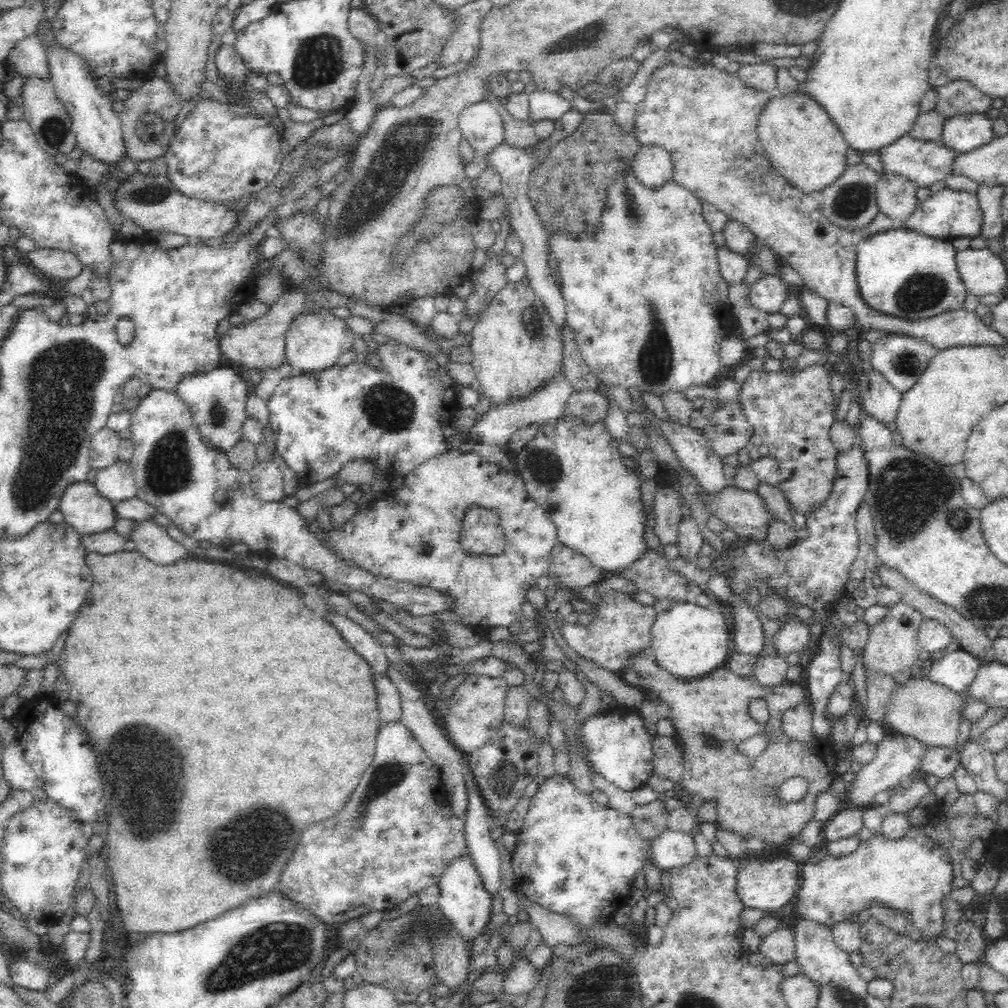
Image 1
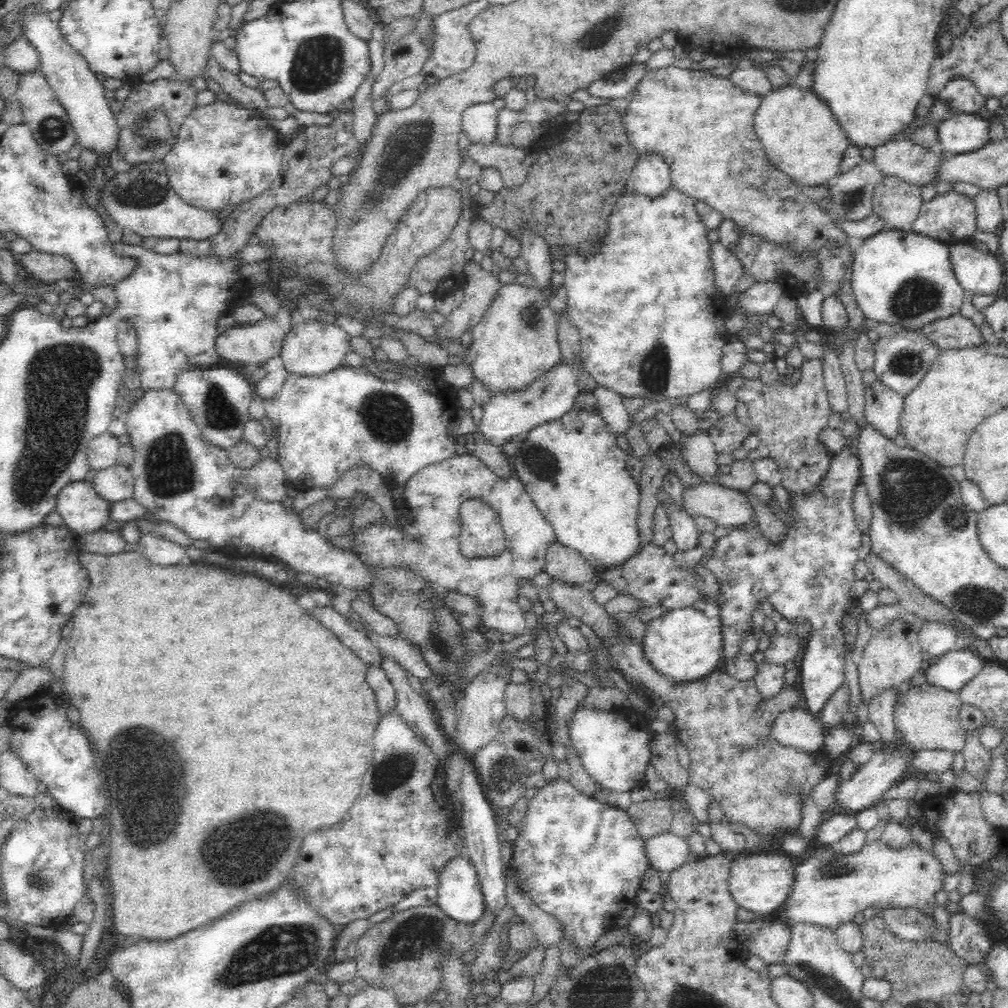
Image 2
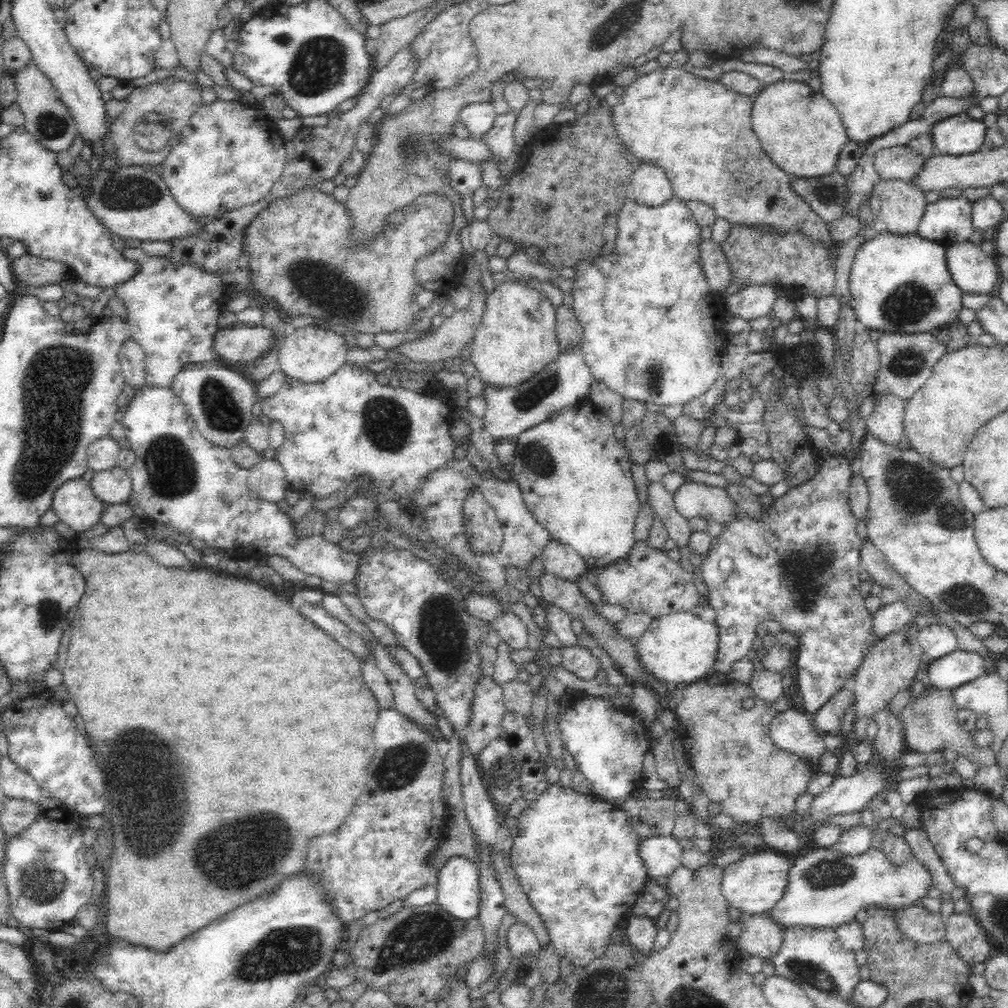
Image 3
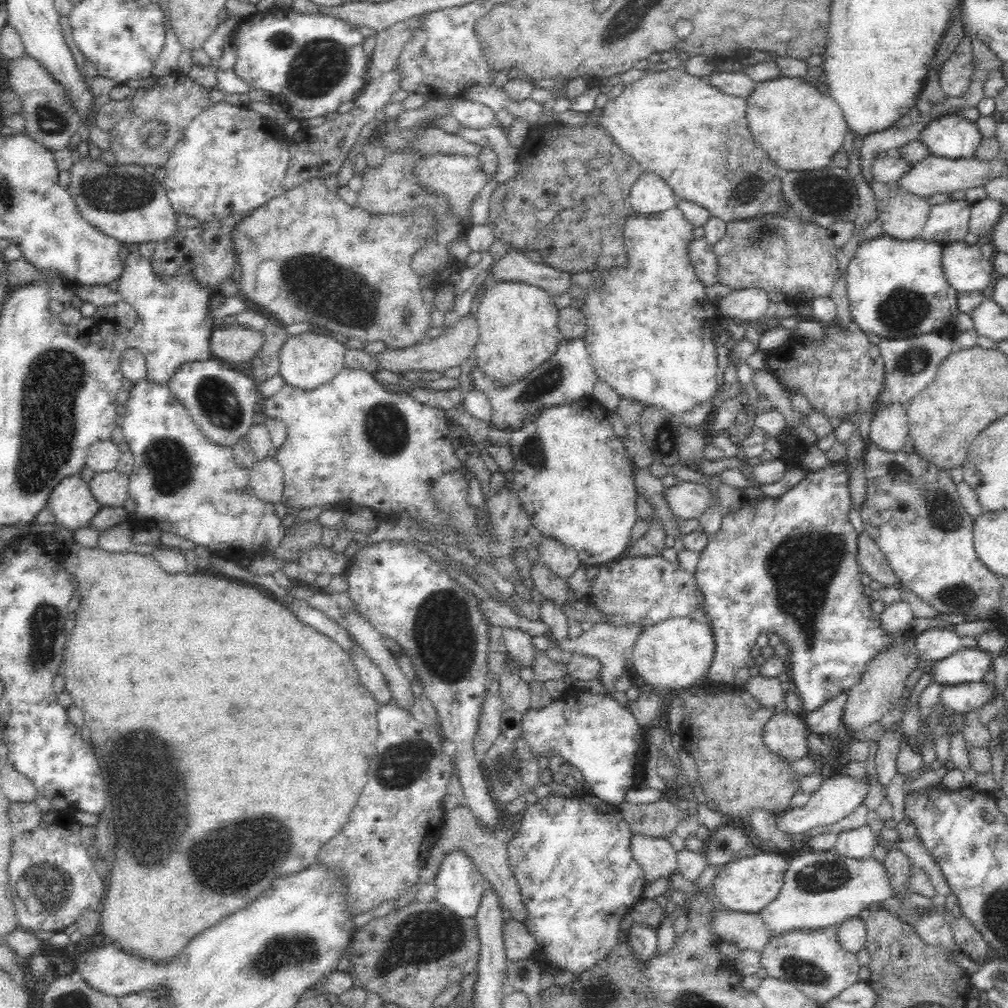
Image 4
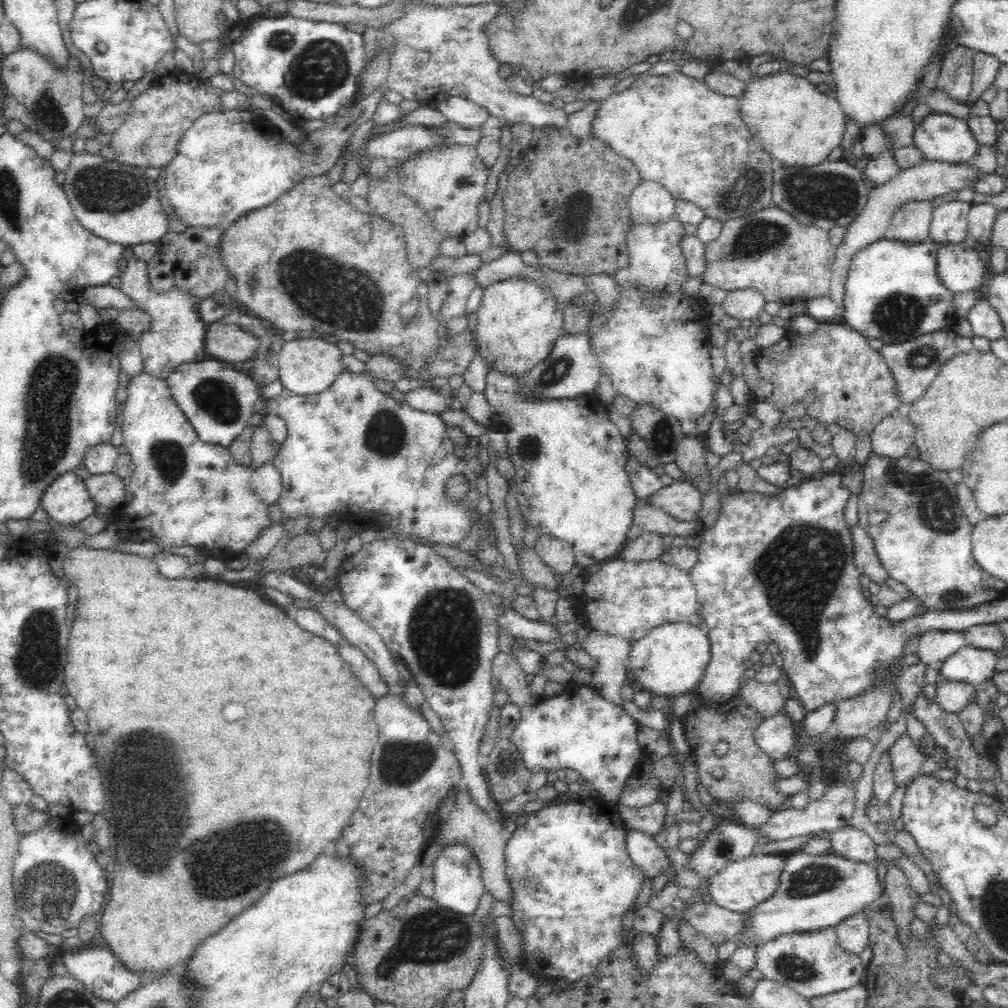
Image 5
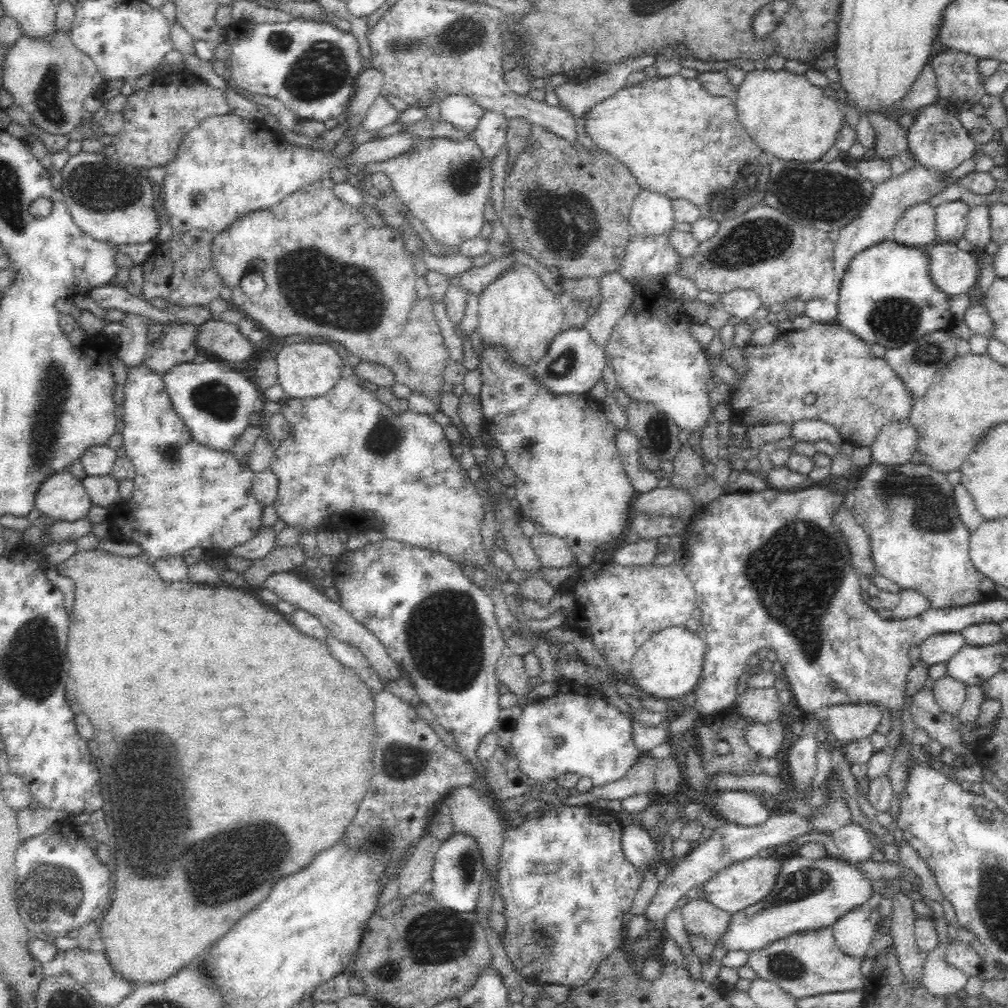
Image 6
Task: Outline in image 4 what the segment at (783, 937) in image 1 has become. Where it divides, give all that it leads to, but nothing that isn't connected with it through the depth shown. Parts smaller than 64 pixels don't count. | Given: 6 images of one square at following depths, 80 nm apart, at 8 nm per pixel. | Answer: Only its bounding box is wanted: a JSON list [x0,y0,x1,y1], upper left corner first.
[712,908,775,953]

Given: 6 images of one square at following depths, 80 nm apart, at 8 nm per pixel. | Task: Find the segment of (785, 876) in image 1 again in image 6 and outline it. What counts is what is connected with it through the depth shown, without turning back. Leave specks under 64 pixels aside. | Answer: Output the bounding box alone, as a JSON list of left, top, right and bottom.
[704,855,782,915]

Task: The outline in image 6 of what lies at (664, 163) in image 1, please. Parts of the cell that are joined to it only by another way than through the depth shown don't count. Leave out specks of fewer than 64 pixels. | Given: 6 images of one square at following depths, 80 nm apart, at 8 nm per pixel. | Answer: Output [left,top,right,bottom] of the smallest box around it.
[629,189,673,235]

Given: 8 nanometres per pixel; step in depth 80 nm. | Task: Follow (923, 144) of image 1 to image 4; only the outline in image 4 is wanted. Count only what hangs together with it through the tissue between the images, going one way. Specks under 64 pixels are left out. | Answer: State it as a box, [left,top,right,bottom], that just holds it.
[872,149,914,182]

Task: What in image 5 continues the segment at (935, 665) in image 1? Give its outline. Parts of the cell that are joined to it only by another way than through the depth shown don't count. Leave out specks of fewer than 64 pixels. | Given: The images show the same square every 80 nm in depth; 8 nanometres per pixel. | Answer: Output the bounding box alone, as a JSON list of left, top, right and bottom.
[939,644,997,686]

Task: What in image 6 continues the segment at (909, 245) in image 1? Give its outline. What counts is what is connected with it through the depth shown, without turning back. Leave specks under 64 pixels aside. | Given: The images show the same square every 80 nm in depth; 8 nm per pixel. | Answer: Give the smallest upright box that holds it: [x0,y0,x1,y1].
[834,239,956,349]

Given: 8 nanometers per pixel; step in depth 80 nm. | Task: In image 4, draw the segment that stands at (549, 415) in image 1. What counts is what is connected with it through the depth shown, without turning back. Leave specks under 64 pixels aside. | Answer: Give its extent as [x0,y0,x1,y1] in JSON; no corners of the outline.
[470,340,598,438]

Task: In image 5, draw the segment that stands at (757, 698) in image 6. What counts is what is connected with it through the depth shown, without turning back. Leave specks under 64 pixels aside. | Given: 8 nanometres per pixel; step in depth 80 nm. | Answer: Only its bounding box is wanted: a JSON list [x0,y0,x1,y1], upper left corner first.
[738,677,785,717]

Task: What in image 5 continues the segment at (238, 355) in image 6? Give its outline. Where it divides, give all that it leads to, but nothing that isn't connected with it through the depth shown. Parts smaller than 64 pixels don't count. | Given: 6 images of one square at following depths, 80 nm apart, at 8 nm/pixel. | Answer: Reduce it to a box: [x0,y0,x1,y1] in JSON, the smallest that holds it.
[206,322,260,362]

